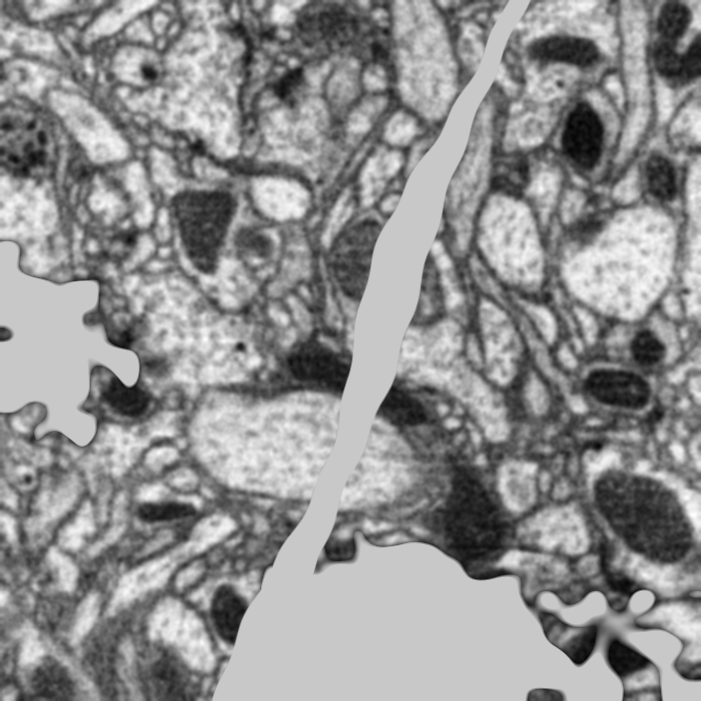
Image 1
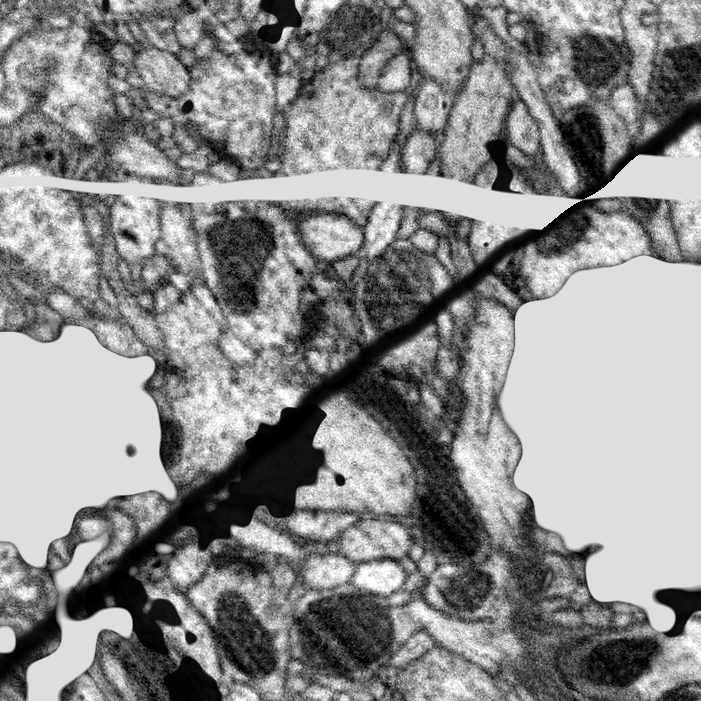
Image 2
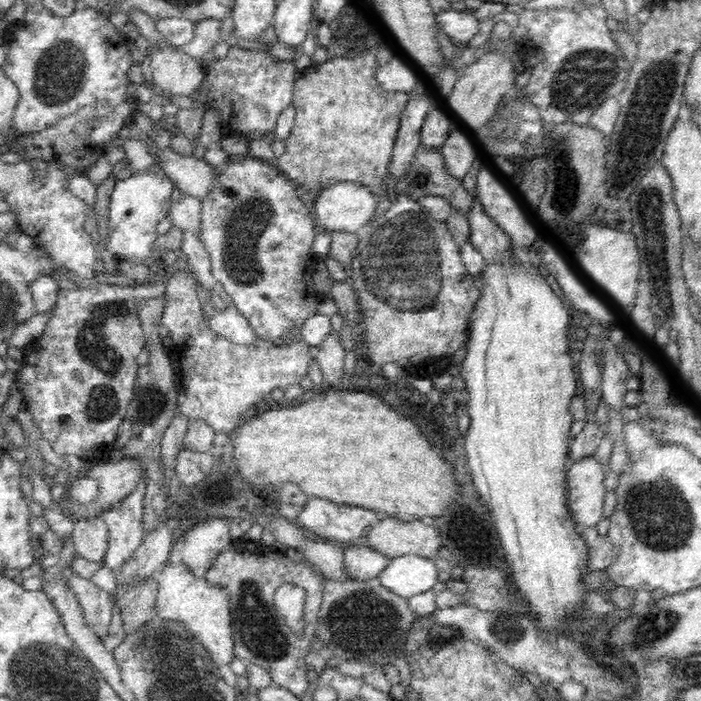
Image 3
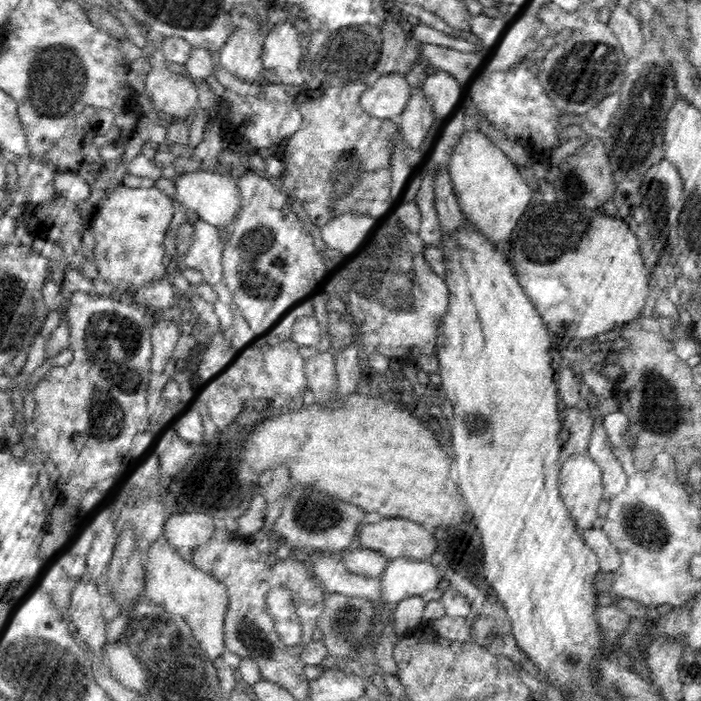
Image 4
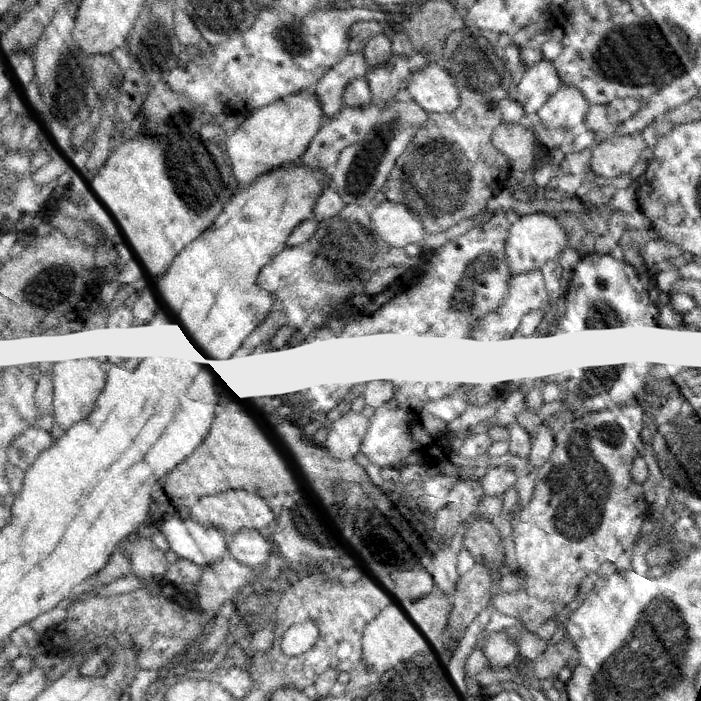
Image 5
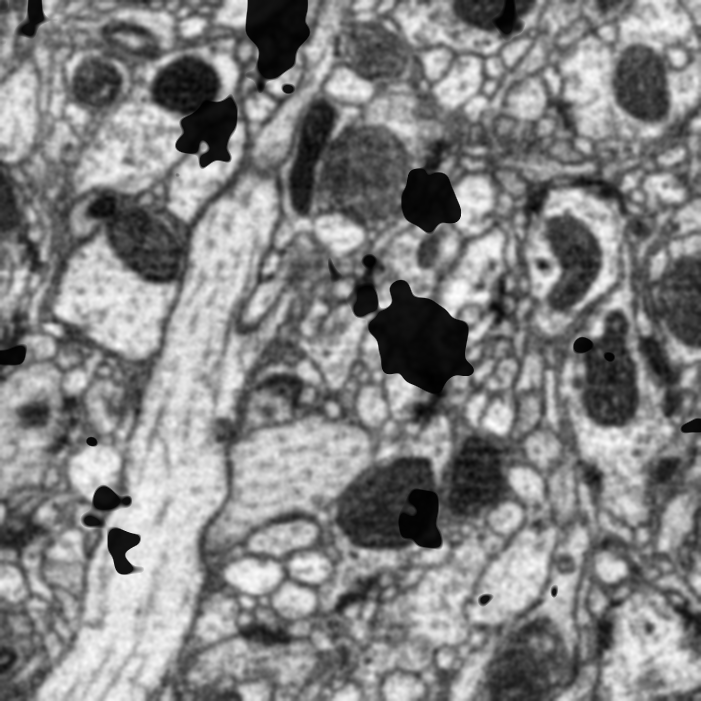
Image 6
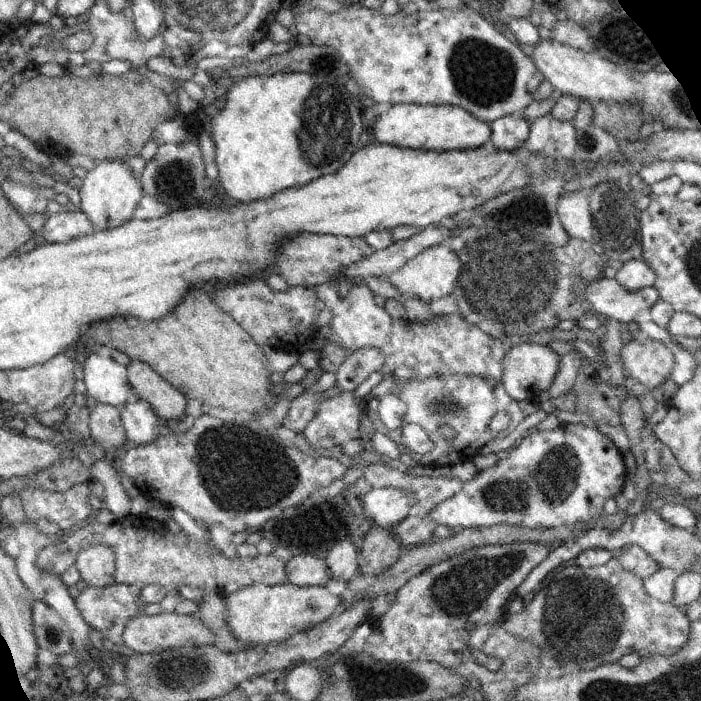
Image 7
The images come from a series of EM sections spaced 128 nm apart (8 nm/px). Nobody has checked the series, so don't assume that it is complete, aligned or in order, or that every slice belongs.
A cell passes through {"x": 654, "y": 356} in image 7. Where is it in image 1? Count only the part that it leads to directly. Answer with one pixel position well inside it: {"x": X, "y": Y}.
{"x": 133, "y": 64}

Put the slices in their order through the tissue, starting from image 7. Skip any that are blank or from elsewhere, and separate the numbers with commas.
7, 6, 5, 4, 3, 2, 1

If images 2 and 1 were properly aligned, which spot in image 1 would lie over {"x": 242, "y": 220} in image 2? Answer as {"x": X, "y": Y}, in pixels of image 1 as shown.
{"x": 213, "y": 190}

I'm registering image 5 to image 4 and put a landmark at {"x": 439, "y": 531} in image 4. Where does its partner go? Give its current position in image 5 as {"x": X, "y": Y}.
{"x": 202, "y": 495}

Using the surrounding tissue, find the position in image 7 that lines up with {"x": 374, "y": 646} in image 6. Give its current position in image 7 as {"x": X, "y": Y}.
{"x": 114, "y": 531}

